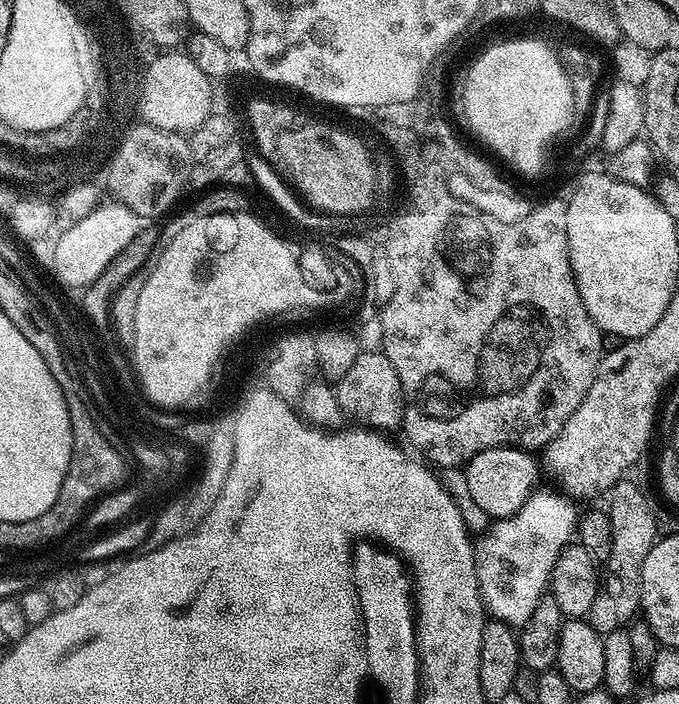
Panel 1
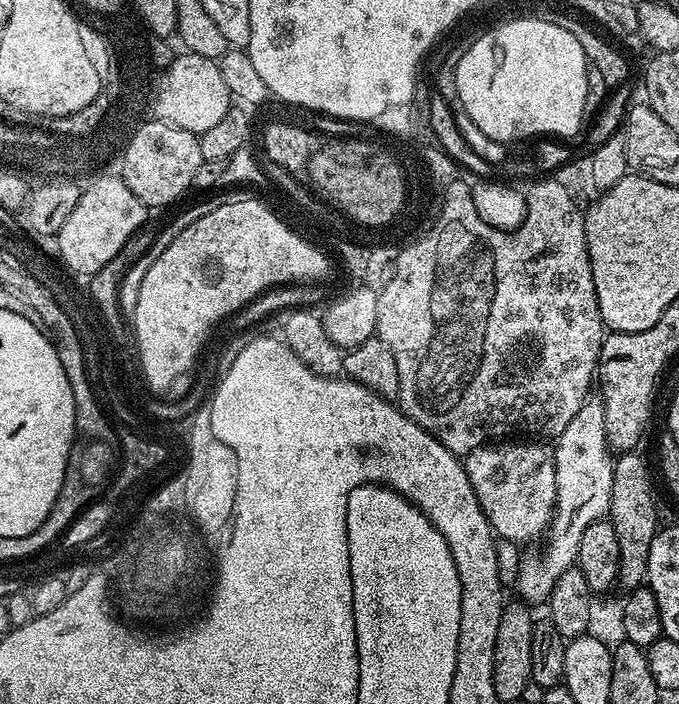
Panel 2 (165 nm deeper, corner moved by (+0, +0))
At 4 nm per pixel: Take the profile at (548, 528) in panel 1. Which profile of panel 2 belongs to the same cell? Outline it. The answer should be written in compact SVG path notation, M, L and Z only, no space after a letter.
M584 405L581 408L584 412L579 409L578 414L574 414L570 426L562 430L554 444L556 510L546 533L548 545L537 560L525 559L521 563L514 587L516 592L520 591L519 599L532 606L543 605L554 590L554 582L558 582L558 578L567 568L576 564L578 542L582 542L586 526L601 519L610 506L614 456L604 433L604 412L588 412Z

